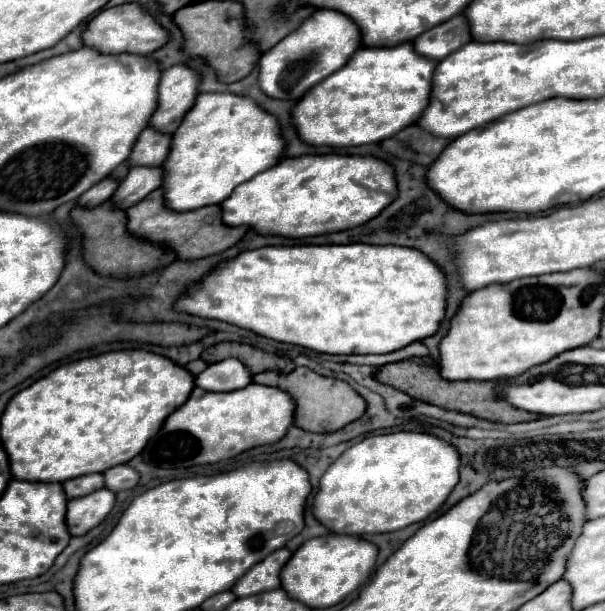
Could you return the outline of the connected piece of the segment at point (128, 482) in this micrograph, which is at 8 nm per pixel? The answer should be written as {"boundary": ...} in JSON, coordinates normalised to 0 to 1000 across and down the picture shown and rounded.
{"boundary":[[[198,759],[192,766],[182,766],[179,773],[172,773],[172,782],[175,782],[175,799],[185,799],[188,805],[198,805],[198,802],[212,802],[212,799],[221,799],[231,786],[231,776],[212,763],[212,759]]]}

